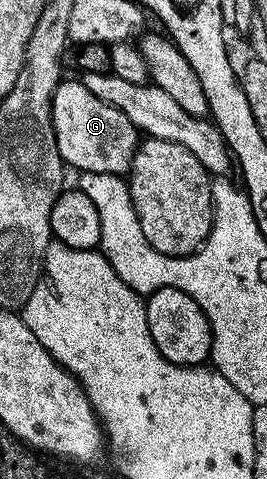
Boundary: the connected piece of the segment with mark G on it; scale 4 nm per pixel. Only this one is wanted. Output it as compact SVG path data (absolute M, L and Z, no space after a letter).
M67 78L57 86L53 94L52 122L56 144L66 167L73 169L74 166L77 172L87 174L124 175L128 171L133 153L137 151L139 131L119 108L111 108L111 104L90 92L84 81L71 82Z

